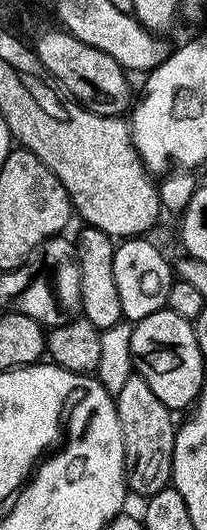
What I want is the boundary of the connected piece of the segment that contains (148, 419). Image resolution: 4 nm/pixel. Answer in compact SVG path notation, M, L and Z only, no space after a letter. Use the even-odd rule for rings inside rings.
M133 373L114 395L116 413L120 421L120 433L124 441L124 465L126 486L141 497L160 493L172 483L172 457L174 456L174 433L176 415L152 393L148 381ZM175 419L175 423L174 423Z

